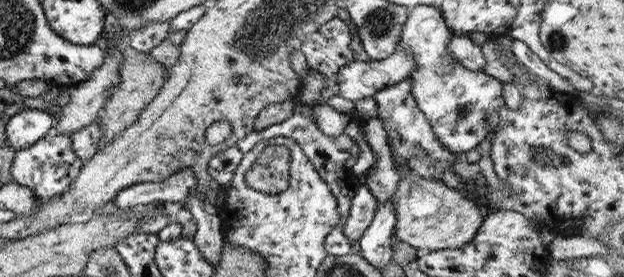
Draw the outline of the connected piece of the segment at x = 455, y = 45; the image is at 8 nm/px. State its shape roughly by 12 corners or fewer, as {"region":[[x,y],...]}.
{"region":[[451,37],[449,53],[466,69],[485,65],[480,38]]}

